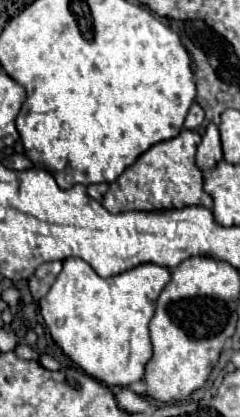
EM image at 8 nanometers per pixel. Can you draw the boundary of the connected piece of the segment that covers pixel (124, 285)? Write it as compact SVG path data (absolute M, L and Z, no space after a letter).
M70 257L64 261L64 267L50 291L38 301L38 307L52 339L64 351L64 355L68 355L84 373L106 383L108 387L126 387L144 377L144 367L152 357L152 345L148 335L148 323L154 315L152 299L158 299L160 291L166 287L168 281L170 271L154 263L144 263L104 279L86 261Z

